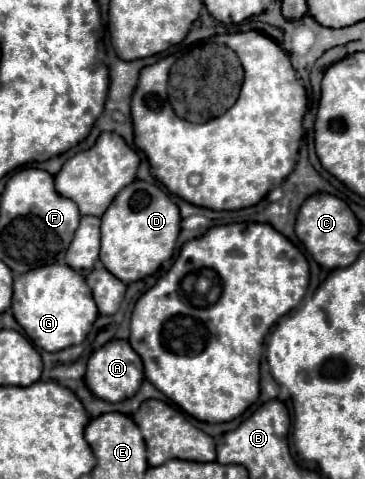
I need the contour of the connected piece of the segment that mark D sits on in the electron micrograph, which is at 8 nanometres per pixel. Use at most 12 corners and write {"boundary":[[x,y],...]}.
{"boundary":[[125,186],[101,218],[101,262],[123,284],[175,252],[179,208]]}

